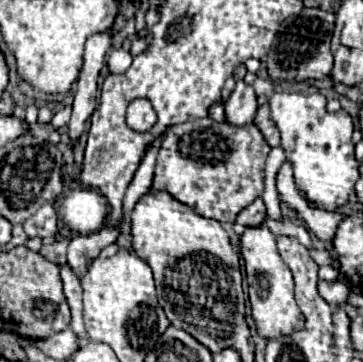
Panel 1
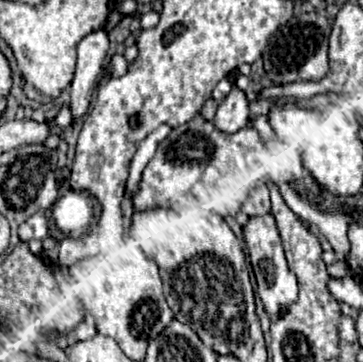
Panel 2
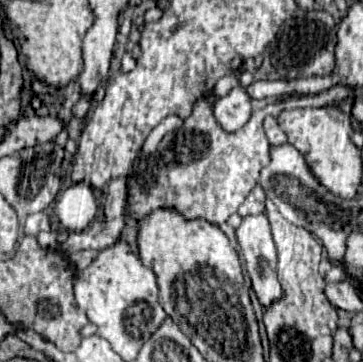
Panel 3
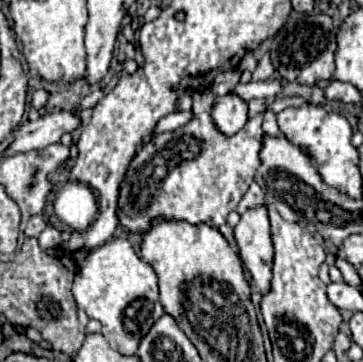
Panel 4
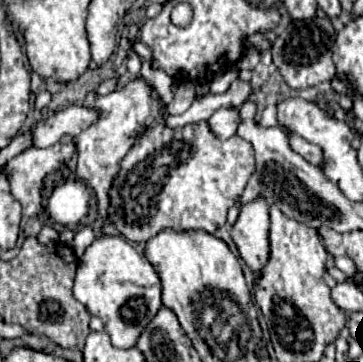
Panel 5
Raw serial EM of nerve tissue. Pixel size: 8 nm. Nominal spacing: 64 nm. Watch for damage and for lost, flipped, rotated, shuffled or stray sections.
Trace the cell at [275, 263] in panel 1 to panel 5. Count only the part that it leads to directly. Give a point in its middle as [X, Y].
[252, 232]

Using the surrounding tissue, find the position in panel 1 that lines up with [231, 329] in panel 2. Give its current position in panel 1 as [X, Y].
[225, 334]

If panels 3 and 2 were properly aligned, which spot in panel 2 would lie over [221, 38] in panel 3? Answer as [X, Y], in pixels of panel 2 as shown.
[215, 43]

